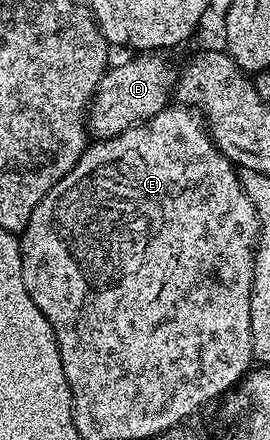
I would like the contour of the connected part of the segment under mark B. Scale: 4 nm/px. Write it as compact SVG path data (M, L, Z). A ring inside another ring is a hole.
M140 52L133 55L132 60L109 67L86 115L86 125L93 139L100 141L120 135L137 123L153 118L169 105L178 74L164 57L158 52Z

